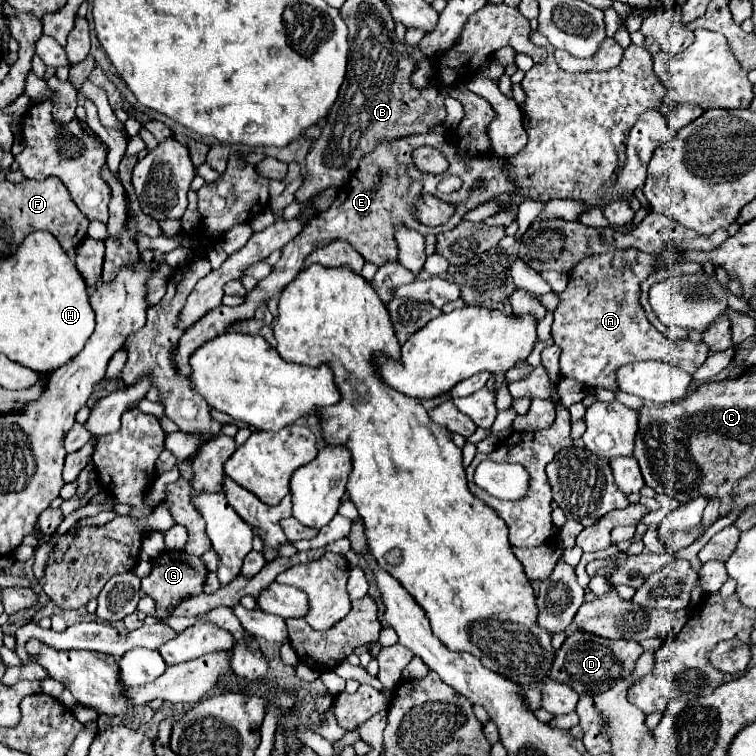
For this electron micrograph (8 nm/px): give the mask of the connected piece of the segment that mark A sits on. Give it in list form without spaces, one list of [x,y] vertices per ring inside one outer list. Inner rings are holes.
[[[636,247],[614,249],[600,255],[586,255],[568,275],[568,287],[556,293],[560,299],[554,311],[552,339],[562,349],[560,375],[574,379],[586,389],[604,387],[620,391],[616,371],[634,361],[658,359],[694,373],[708,357],[704,341],[672,341],[658,331],[640,305],[640,283],[658,269],[658,255],[644,253]]]

